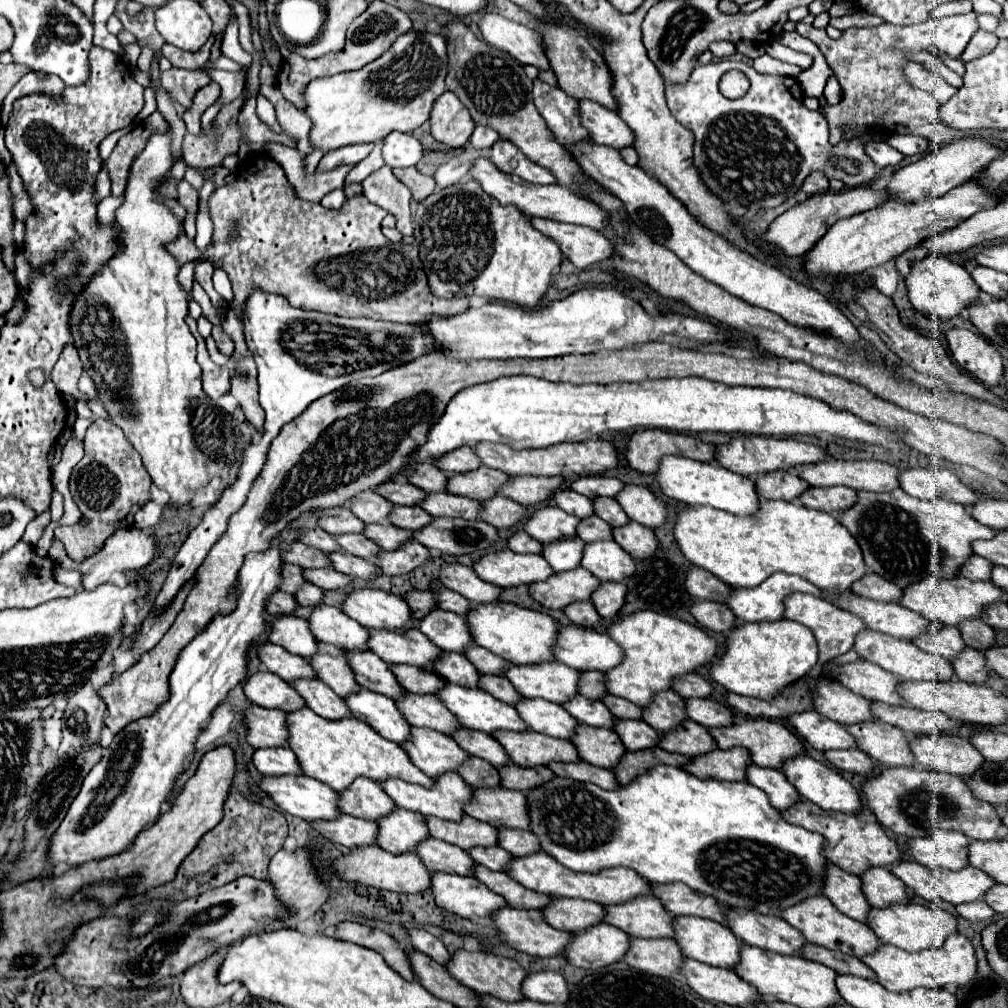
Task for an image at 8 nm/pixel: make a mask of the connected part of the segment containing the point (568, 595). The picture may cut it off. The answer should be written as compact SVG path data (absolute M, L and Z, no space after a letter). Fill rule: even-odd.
M585 568L553 574L545 582L529 586L529 594L551 610L563 610L573 602L591 602L593 592L599 588L599 580Z

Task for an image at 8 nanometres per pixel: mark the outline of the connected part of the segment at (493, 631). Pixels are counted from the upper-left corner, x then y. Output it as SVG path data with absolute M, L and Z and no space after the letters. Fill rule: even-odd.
M499 602L495 608L493 604L475 604L475 608L467 614L467 620L473 624L473 640L493 654L503 656L511 664L555 662L555 646L561 624L549 614Z

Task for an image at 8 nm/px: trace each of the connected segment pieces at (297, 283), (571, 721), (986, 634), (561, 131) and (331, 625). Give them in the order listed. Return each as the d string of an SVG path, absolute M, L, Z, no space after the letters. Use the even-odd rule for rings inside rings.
M249 156L241 160L237 178L233 184L217 188L209 198L209 212L215 224L213 244L205 250L203 258L211 260L213 266L223 268L229 274L235 294L235 310L241 316L241 300L249 296L249 288L265 288L267 292L283 294L291 304L305 310L317 310L325 314L349 316L349 318L373 318L419 324L425 316L449 316L467 308L467 298L443 300L429 292L425 272L421 268L417 246L413 244L391 244L381 234L381 220L387 212L371 204L365 196L349 198L339 210L327 210L321 204L305 202L293 196L293 186L287 182L283 168L269 156ZM239 224L239 238L235 244L225 244L229 228ZM325 262L325 278L317 272L317 266ZM391 280L401 282L401 292L395 292Z
M521 700L515 708L533 732L563 740L571 740L577 732L579 722L559 704L547 700Z
M969 620L969 624L961 624L961 634L967 646L975 650L989 650L997 646L997 634L983 620Z
M537 78L537 80L533 80L531 94L533 94L539 114L545 118L545 122L551 128L551 132L555 134L557 142L567 146L571 142L585 140L589 136L585 132L585 128L579 124L577 102L571 96L567 96L561 88L549 86L547 82Z
M317 606L309 618L317 640L345 650L367 650L369 630L333 606Z

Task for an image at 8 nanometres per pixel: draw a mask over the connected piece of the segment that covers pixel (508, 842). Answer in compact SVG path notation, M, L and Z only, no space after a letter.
M503 828L501 832L501 848L505 848L507 852L513 852L513 856L529 856L541 850L541 844L537 840L537 836L533 832L525 832L525 830L509 830Z

